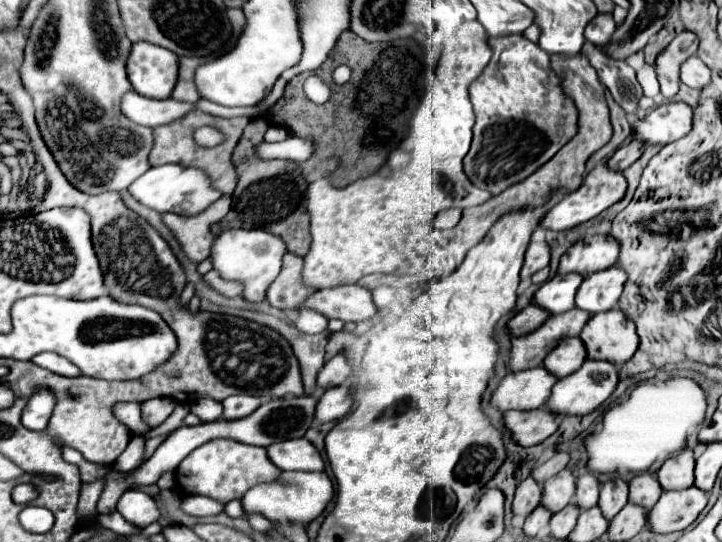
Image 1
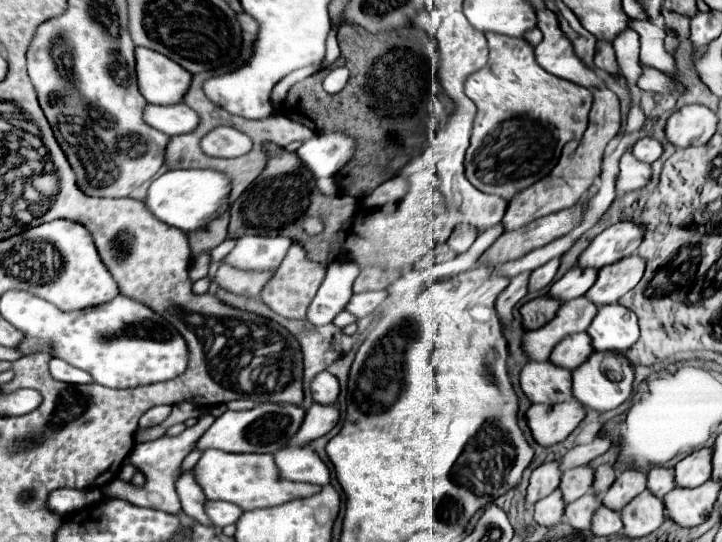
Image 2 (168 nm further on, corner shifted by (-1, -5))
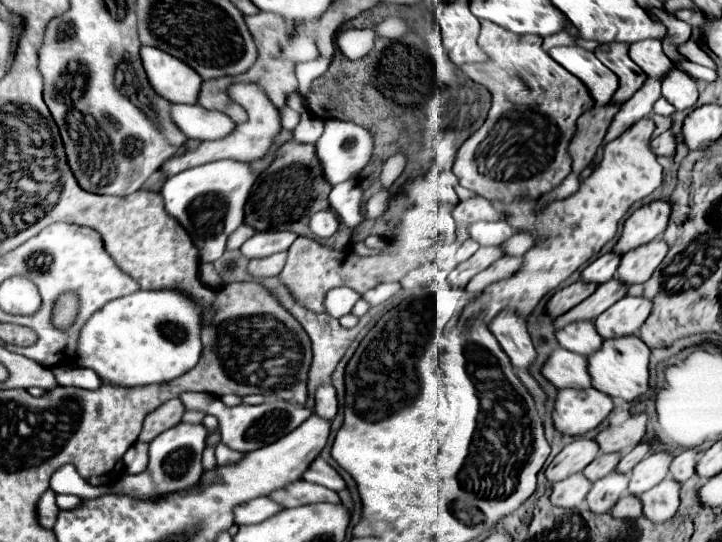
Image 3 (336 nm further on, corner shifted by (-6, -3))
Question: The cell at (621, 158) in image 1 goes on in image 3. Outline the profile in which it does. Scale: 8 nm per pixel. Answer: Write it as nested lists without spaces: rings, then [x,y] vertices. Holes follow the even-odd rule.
[[[665,132],[651,140],[651,150],[657,156],[673,156],[675,154],[675,138],[671,132]]]

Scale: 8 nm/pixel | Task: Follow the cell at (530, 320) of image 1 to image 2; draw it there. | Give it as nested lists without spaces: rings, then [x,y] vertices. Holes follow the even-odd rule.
[[[540,296],[540,298],[526,302],[520,308],[520,314],[524,318],[524,326],[528,330],[544,326],[546,322],[550,322],[556,316],[560,306],[562,306],[562,302],[558,298],[552,298],[552,296]]]

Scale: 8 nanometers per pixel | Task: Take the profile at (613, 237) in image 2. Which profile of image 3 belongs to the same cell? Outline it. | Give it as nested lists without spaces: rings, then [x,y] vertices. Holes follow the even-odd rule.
[[[651,202],[643,208],[639,208],[637,212],[633,212],[625,220],[621,238],[617,240],[613,250],[623,254],[623,252],[639,248],[651,240],[657,240],[667,226],[669,212],[671,212],[671,206],[667,202]]]

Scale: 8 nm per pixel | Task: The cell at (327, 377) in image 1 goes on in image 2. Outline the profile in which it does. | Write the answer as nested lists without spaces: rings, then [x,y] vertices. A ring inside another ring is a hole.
[[[322,372],[314,378],[312,382],[312,398],[316,404],[324,404],[324,406],[332,406],[336,404],[336,398],[340,394],[340,384],[338,380],[330,374],[330,372]]]

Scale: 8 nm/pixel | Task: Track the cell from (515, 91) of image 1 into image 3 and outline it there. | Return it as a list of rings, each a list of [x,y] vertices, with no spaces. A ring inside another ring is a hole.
[[[481,20],[479,46],[489,56],[489,60],[463,66],[465,74],[475,84],[485,86],[491,92],[493,104],[485,124],[459,148],[453,172],[463,188],[469,188],[483,198],[491,198],[501,204],[511,204],[517,198],[531,198],[535,202],[569,176],[571,158],[567,154],[567,146],[577,132],[577,118],[595,106],[585,84],[555,64],[555,60],[541,48],[541,42],[541,36],[519,36],[499,28],[497,24]]]

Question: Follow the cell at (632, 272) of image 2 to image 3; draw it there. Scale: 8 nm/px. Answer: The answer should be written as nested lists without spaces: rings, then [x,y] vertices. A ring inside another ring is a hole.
[[[663,240],[649,242],[645,246],[639,246],[631,252],[625,252],[621,256],[617,276],[625,286],[631,284],[643,284],[651,278],[653,270],[661,264],[661,260],[667,254],[667,244]]]

